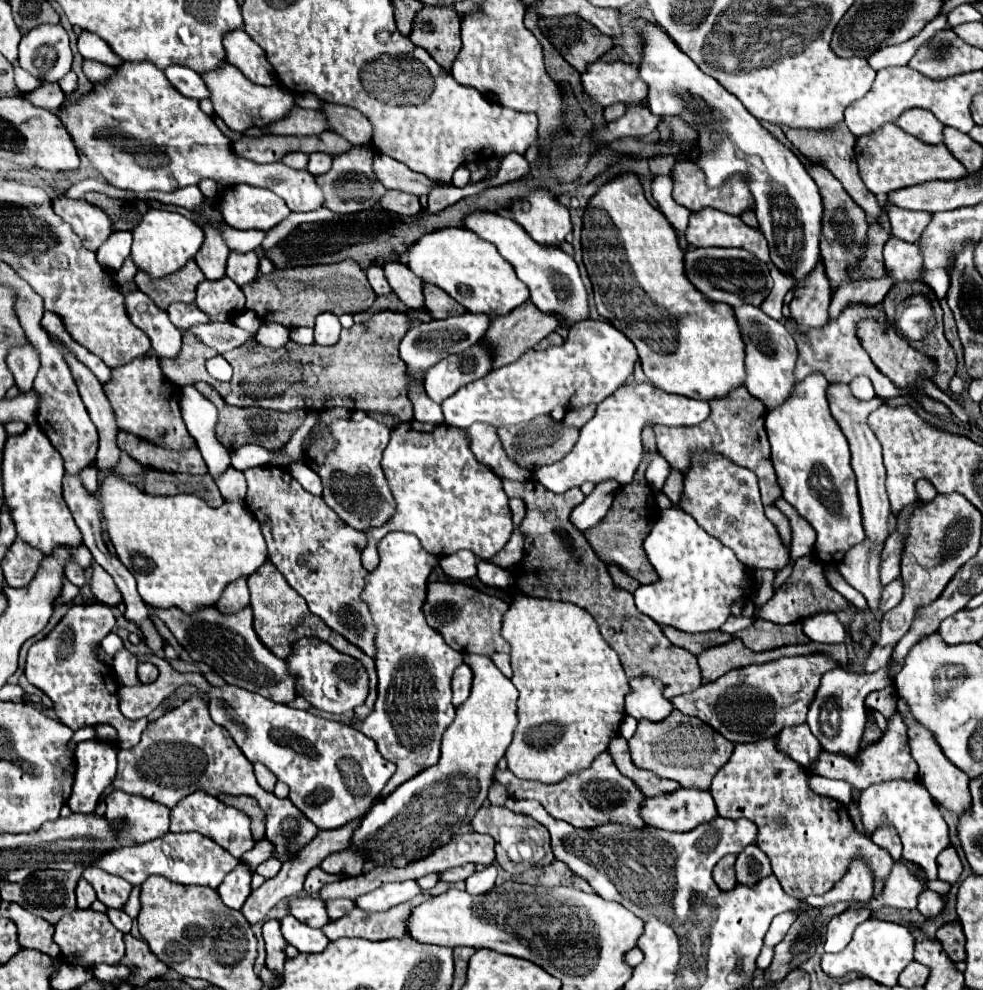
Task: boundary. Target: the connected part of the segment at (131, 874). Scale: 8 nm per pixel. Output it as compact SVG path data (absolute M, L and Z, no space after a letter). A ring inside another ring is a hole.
M167 833L159 839L147 841L143 845L133 847L117 847L117 851L109 851L95 865L111 875L119 875L131 885L141 885L149 875L161 875L173 883L181 885L207 885L217 889L225 875L237 867L237 859L225 853L223 847L217 847L209 837L197 833Z

